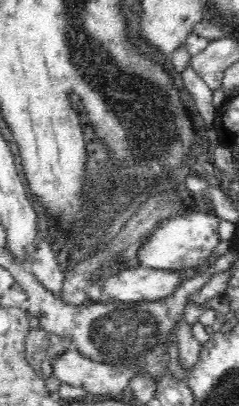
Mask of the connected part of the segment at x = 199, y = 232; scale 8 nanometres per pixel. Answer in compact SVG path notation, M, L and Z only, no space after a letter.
M187 210L186 216L177 214L167 221L160 221L147 242L141 245L137 256L143 267L178 271L185 267L204 267L207 257L213 256L219 245L219 218L210 213Z

